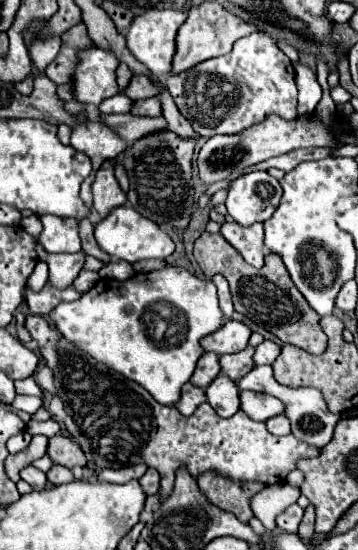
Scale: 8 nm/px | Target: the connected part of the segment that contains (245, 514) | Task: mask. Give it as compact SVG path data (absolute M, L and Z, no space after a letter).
M204 473L198 477L198 487L212 505L236 515L236 519L240 519L242 523L248 523L248 519L254 515L250 509L250 499L264 485L262 483L234 483L216 473Z

